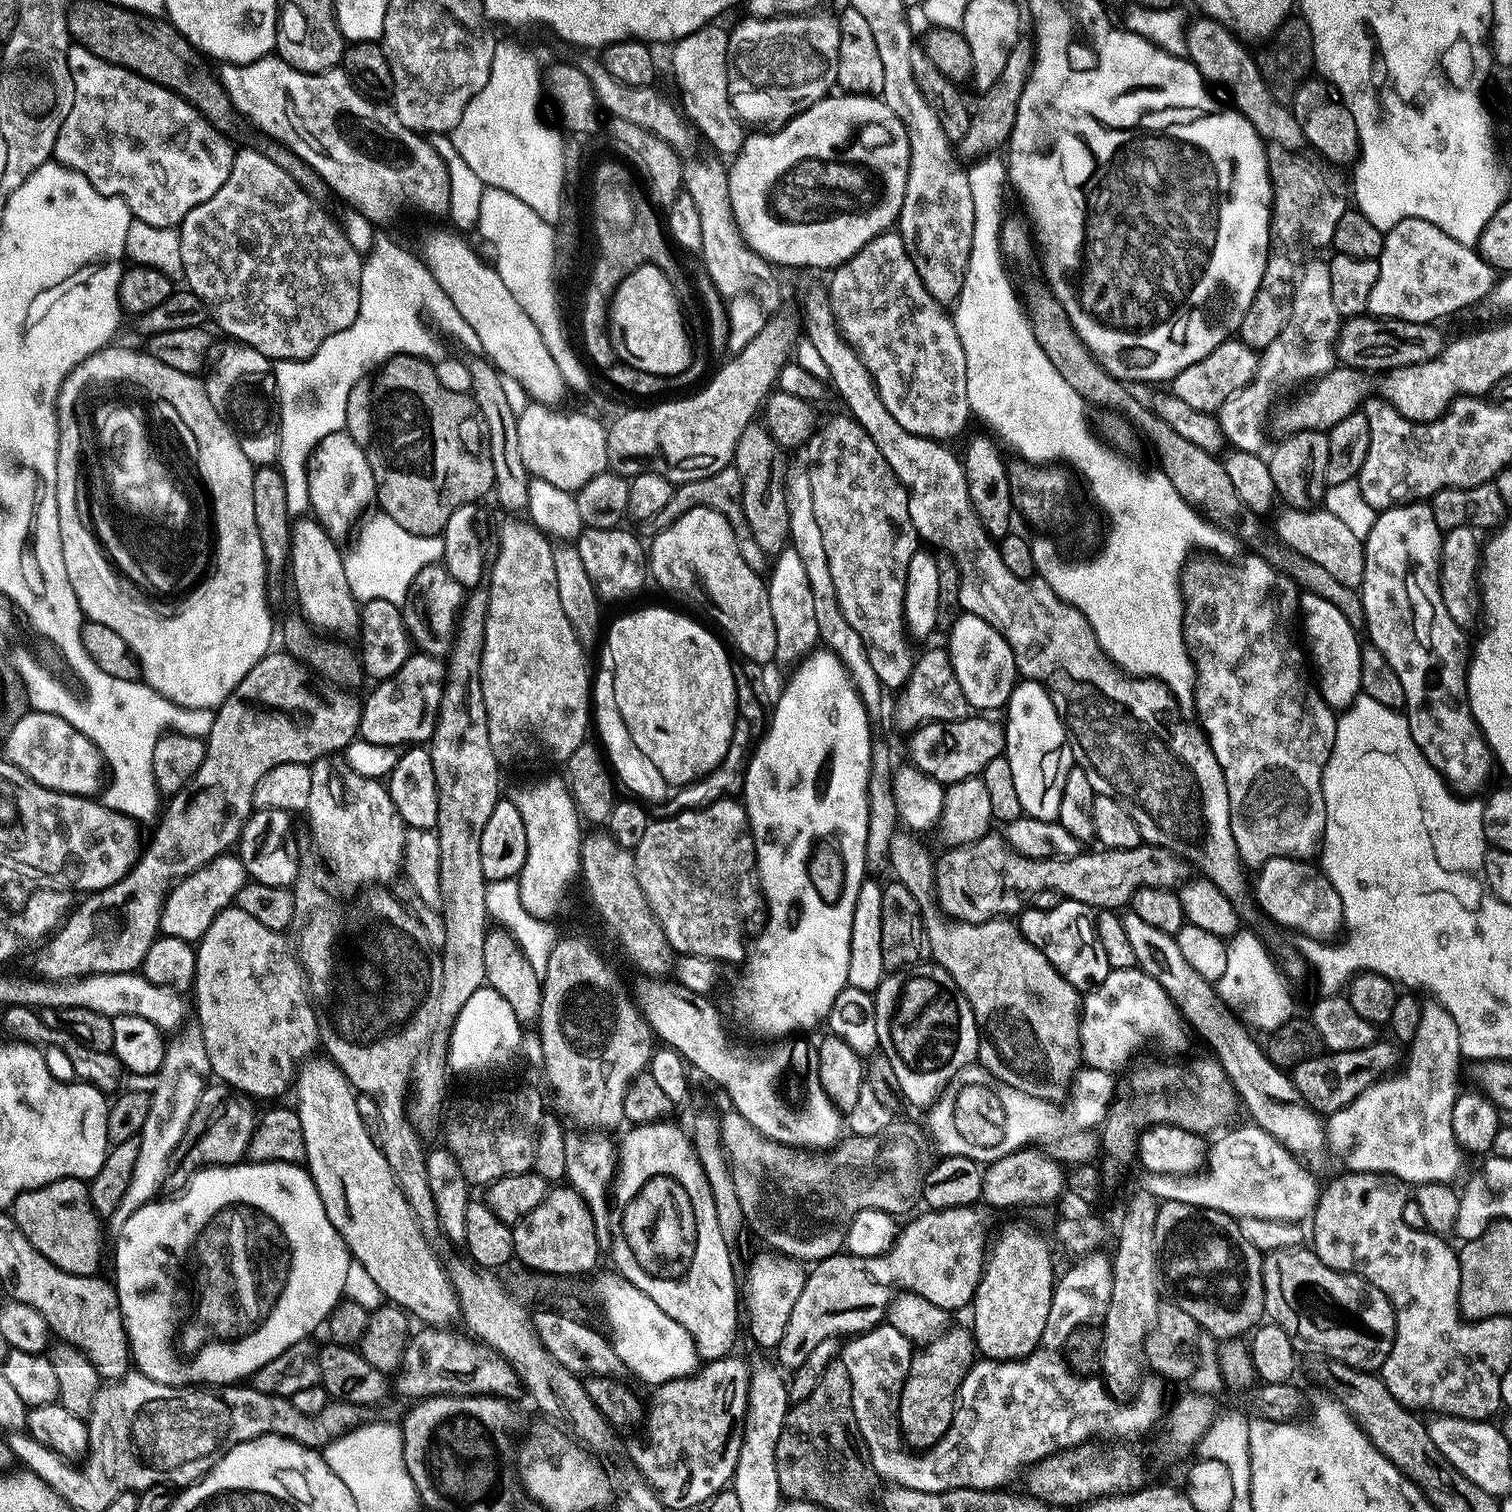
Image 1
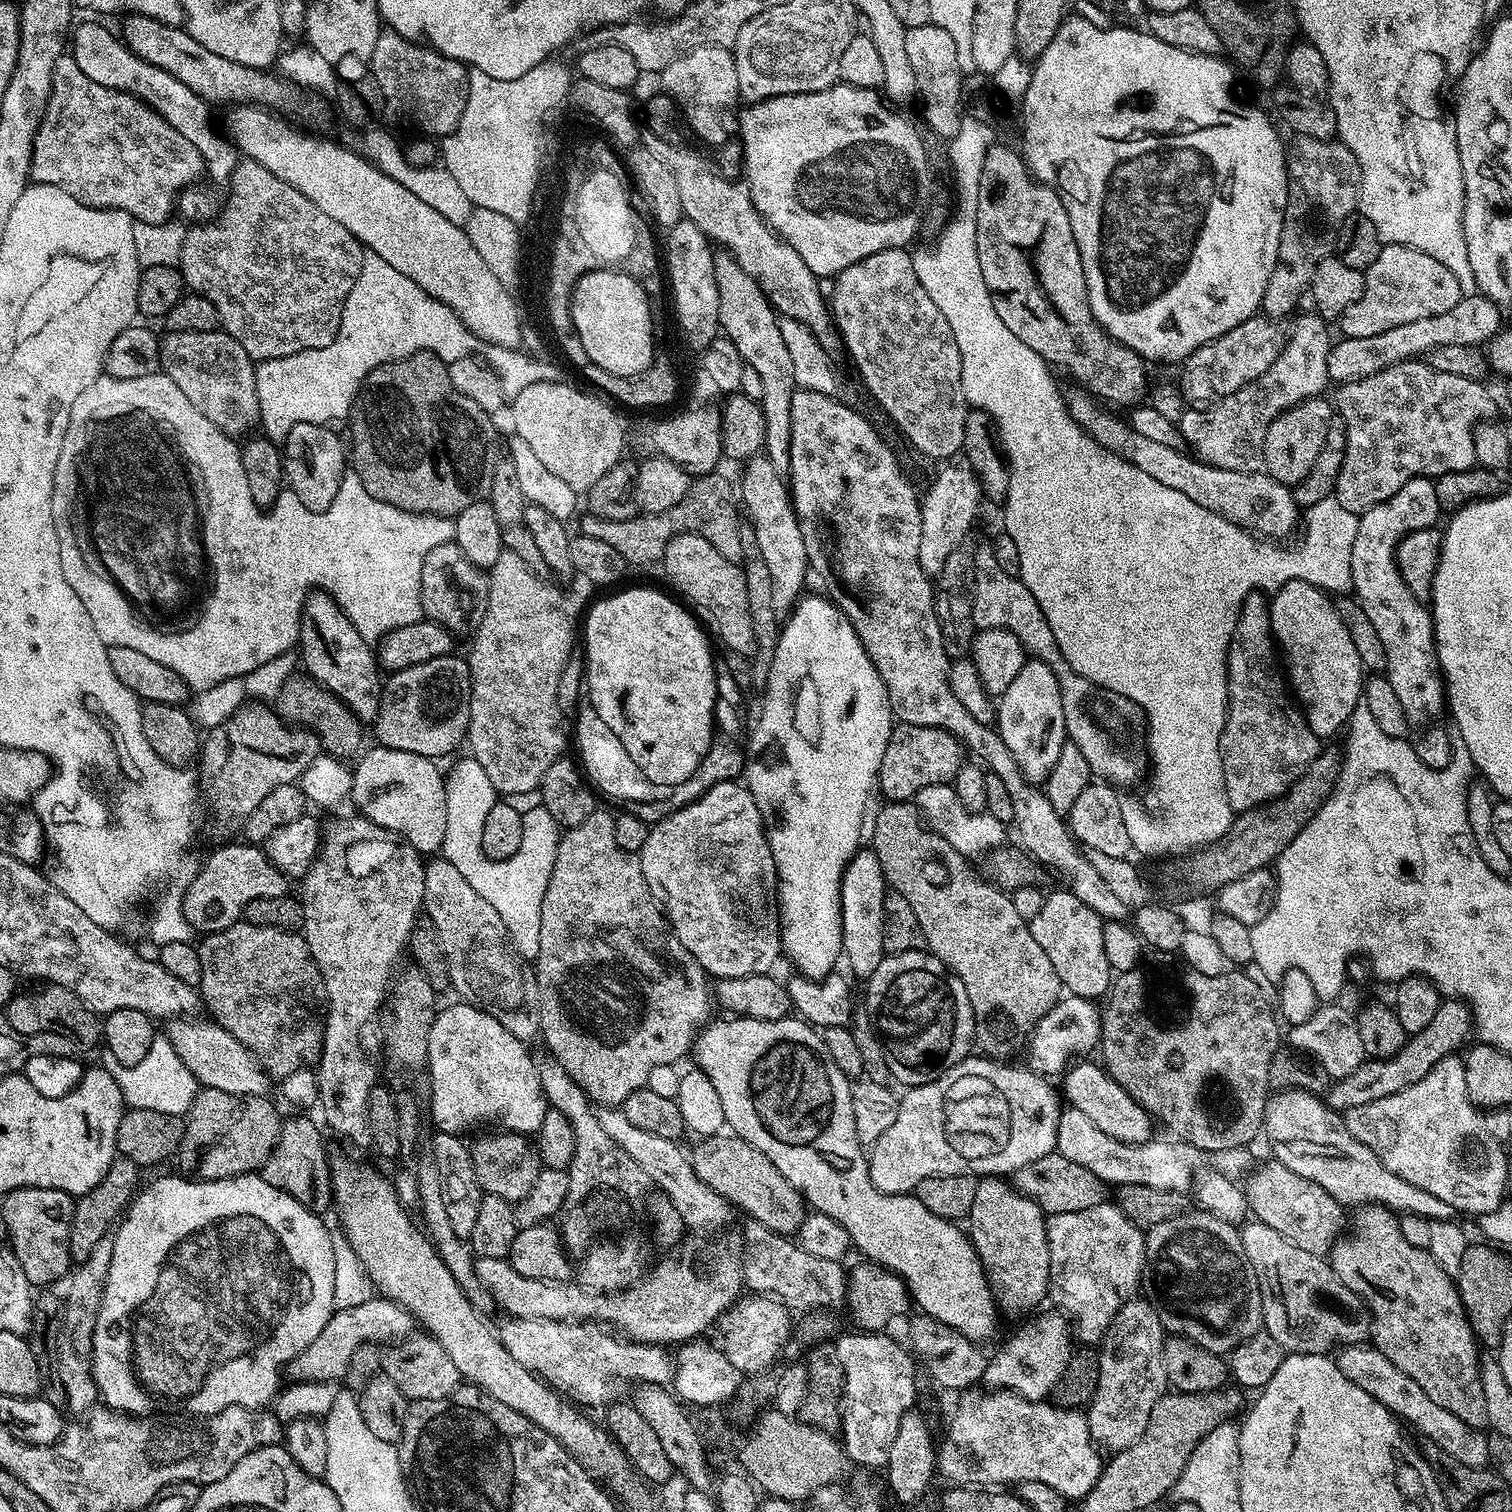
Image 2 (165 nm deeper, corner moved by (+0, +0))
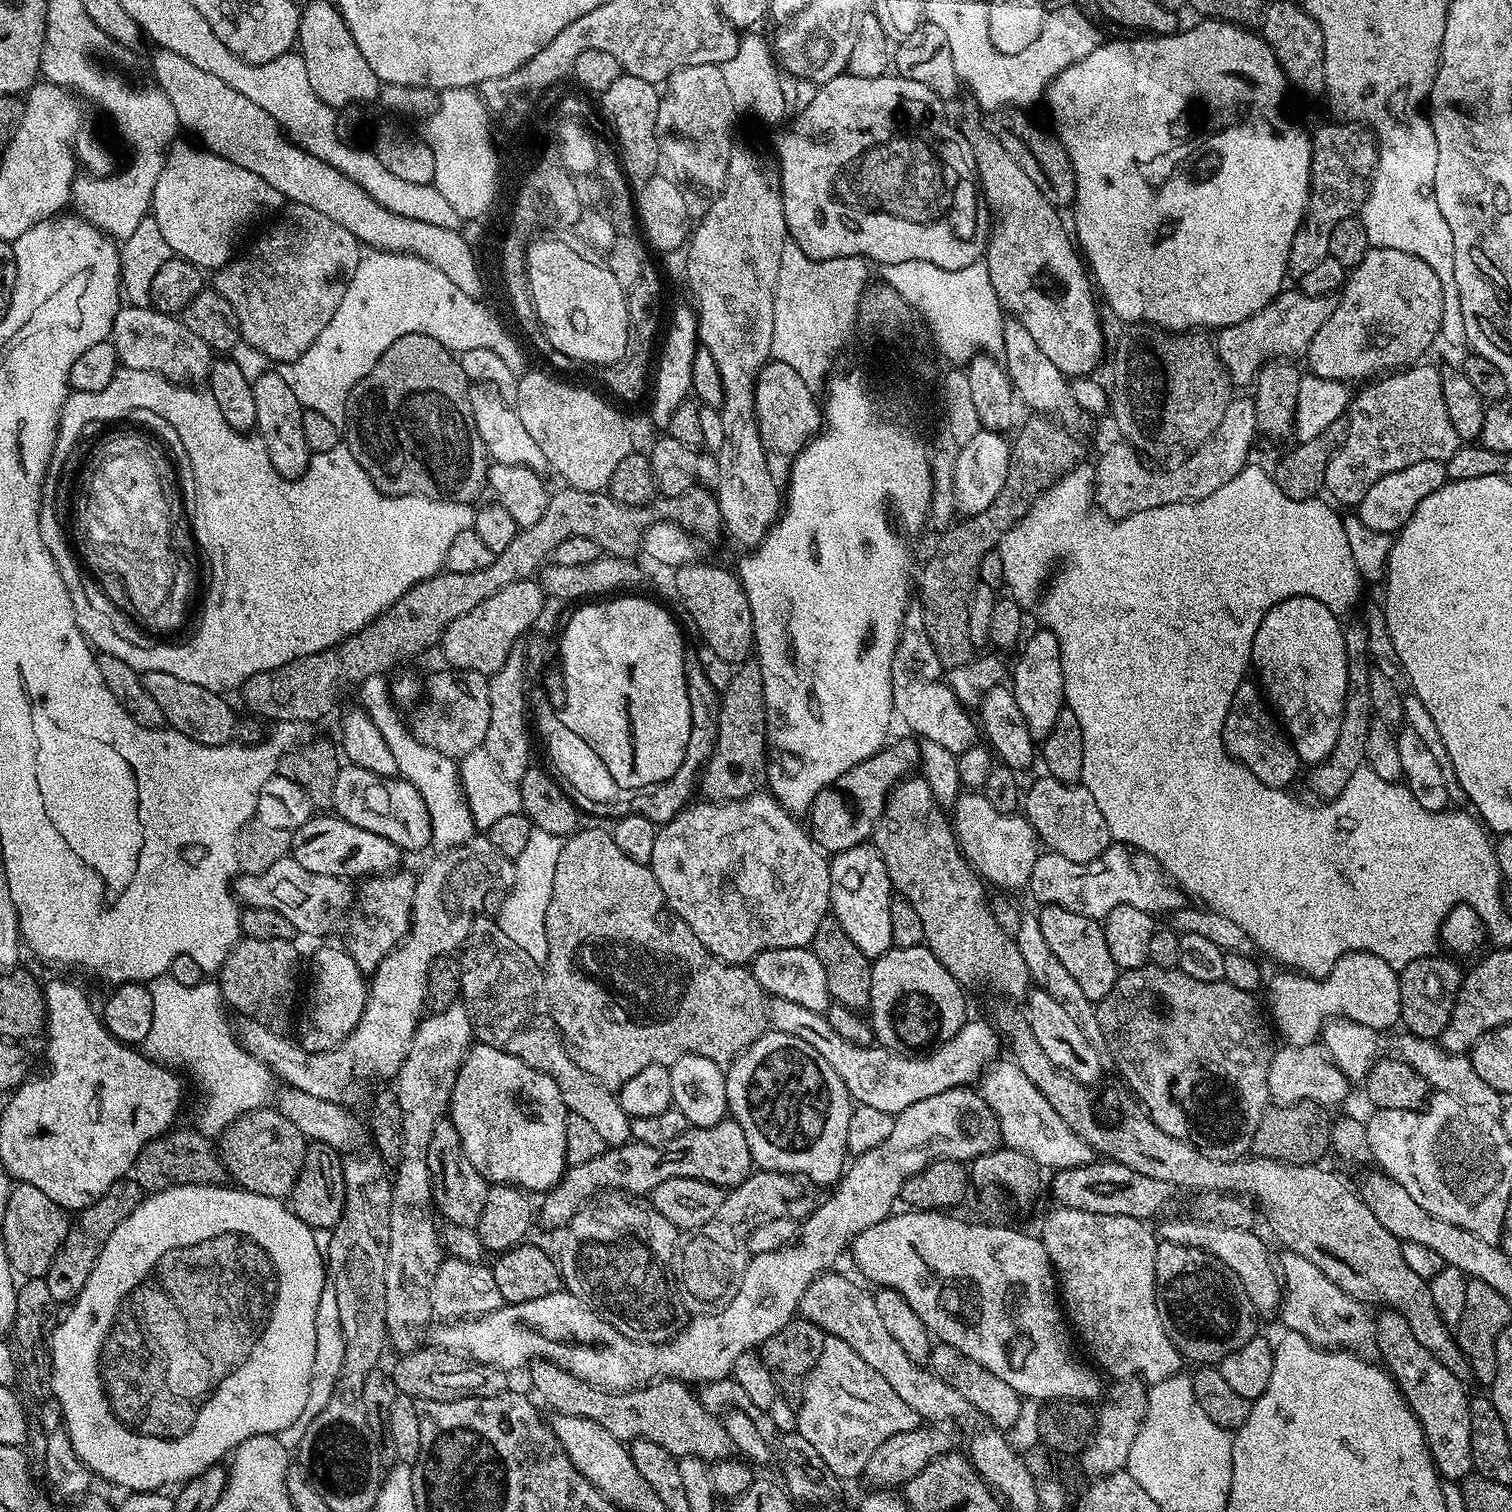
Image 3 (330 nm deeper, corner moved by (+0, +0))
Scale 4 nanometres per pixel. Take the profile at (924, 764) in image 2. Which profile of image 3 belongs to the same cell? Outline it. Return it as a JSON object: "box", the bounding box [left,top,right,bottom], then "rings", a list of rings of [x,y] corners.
{"box":[806,739,920,854],"rings":[[[893,739],[885,743],[879,752],[846,770],[846,774],[842,774],[833,784],[827,784],[816,795],[806,820],[809,820],[807,823],[813,841],[825,853],[835,854],[857,848],[873,835],[893,788],[920,768],[920,744],[915,739],[907,739]]]}

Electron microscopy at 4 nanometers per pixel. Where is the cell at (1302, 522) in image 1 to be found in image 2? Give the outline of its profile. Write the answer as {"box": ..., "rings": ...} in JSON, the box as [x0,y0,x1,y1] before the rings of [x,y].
{"box":[1064,390,1300,540],"rings":[[[1083,390],[1075,391],[1064,396],[1064,405],[1068,407],[1070,418],[1075,424],[1106,451],[1118,454],[1126,462],[1138,466],[1138,470],[1150,474],[1150,478],[1162,482],[1162,486],[1170,486],[1170,490],[1186,494],[1190,502],[1198,502],[1198,506],[1206,506],[1206,510],[1210,510],[1214,515],[1225,518],[1239,528],[1262,538],[1282,540],[1295,526],[1297,529],[1300,505],[1289,485],[1278,482],[1263,470],[1222,470],[1220,467],[1204,463],[1199,458],[1193,458],[1187,451],[1162,446],[1161,443],[1136,433],[1129,427],[1127,419],[1119,420],[1114,413],[1107,412],[1112,410],[1101,406],[1095,396]]]}

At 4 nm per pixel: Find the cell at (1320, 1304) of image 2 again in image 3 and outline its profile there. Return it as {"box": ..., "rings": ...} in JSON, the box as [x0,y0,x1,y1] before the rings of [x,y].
{"box":[1158,1218,1282,1313],"rings":[[[1197,1218],[1191,1220],[1164,1220],[1158,1228],[1159,1239],[1163,1242],[1174,1242],[1178,1246],[1190,1246],[1200,1248],[1203,1252],[1209,1252],[1214,1258],[1218,1258],[1227,1268],[1242,1282],[1246,1294],[1257,1313],[1275,1313],[1282,1299],[1282,1284],[1278,1279],[1275,1267],[1268,1264],[1268,1248],[1255,1236],[1252,1228],[1227,1229],[1226,1226],[1214,1226]]]}

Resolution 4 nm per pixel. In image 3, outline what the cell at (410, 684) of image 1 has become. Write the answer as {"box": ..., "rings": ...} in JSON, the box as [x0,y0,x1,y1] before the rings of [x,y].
{"box":[410,671,490,758],"rings":[[[443,671],[434,673],[428,684],[426,680],[424,708],[414,710],[417,711],[412,716],[412,724],[410,720],[410,731],[416,740],[438,750],[438,754],[463,758],[483,749],[486,730],[490,730],[489,677],[477,672]]]}

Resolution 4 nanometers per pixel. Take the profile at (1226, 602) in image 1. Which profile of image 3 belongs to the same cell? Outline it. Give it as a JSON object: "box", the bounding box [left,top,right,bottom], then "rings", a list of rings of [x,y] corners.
{"box":[1222,682,1302,790],"rings":[[[1251,682],[1240,684],[1234,694],[1234,702],[1226,714],[1226,722],[1222,730],[1224,745],[1228,755],[1248,768],[1250,774],[1258,778],[1258,782],[1283,790],[1295,778],[1296,771],[1302,768],[1302,762],[1291,740],[1282,731],[1277,717],[1270,711],[1261,689],[1255,683],[1252,684]]]}

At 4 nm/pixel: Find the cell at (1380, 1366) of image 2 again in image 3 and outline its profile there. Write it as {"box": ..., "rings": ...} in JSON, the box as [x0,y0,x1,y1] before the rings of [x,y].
{"box":[1278,1252,1376,1361],"rings":[[[1280,1252],[1278,1272],[1282,1277],[1282,1299],[1278,1305],[1278,1317],[1288,1332],[1297,1332],[1316,1348],[1343,1350],[1375,1361],[1376,1326],[1369,1309],[1345,1290],[1330,1282],[1317,1266],[1298,1253]]]}

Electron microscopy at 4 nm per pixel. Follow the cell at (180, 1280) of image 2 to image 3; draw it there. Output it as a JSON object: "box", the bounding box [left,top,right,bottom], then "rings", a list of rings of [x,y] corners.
{"box":[50,1184,326,1493],"rings":[[[183,1184],[145,1195],[134,1210],[134,1214],[130,1214],[130,1218],[126,1218],[126,1222],[120,1223],[118,1230],[114,1230],[114,1234],[110,1234],[106,1246],[102,1246],[102,1254],[98,1254],[98,1262],[94,1262],[94,1270],[90,1270],[90,1278],[86,1278],[86,1286],[82,1286],[82,1290],[76,1295],[74,1303],[65,1311],[69,1312],[65,1314],[64,1321],[53,1332],[52,1329],[50,1332],[50,1396],[52,1400],[56,1399],[56,1404],[60,1407],[61,1414],[64,1415],[62,1428],[68,1433],[77,1457],[91,1473],[99,1479],[101,1476],[102,1479],[117,1484],[120,1488],[128,1488],[124,1490],[129,1493],[158,1492],[167,1489],[169,1487],[167,1484],[179,1486],[184,1481],[202,1474],[210,1466],[221,1463],[225,1457],[235,1452],[238,1445],[246,1442],[246,1438],[277,1434],[298,1418],[302,1410],[305,1409],[306,1398],[309,1397],[310,1368],[313,1365],[315,1348],[314,1314],[318,1314],[318,1302],[322,1298],[322,1290],[326,1287],[326,1260],[322,1255],[322,1249],[314,1242],[312,1229],[306,1226],[306,1222],[302,1222],[294,1215],[291,1207],[283,1199],[245,1192],[239,1186],[228,1187],[219,1184]]]}

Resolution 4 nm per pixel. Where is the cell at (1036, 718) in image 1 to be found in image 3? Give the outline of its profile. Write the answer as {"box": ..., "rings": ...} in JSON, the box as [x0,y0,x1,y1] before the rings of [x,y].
{"box":[1010,627,1064,742],"rings":[[[1037,627],[1032,637],[1019,645],[1020,657],[1016,665],[1010,668],[1010,687],[1014,694],[1014,702],[1018,702],[1018,710],[1022,710],[1022,718],[1026,718],[1026,726],[1032,739],[1043,742],[1050,730],[1054,730],[1054,722],[1058,722],[1058,714],[1064,709],[1064,675],[1062,674],[1062,654],[1058,646],[1058,638],[1048,628]]]}

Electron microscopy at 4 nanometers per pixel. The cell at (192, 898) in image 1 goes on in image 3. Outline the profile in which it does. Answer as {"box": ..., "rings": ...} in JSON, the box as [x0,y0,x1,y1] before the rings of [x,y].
{"box":[233,856,354,936],"rings":[[[287,856],[261,874],[241,873],[233,881],[233,895],[245,907],[278,911],[289,919],[299,935],[324,936],[334,931],[339,922],[341,925],[353,903],[354,892],[352,896],[348,884],[349,881],[344,878],[311,873],[296,859]]]}

